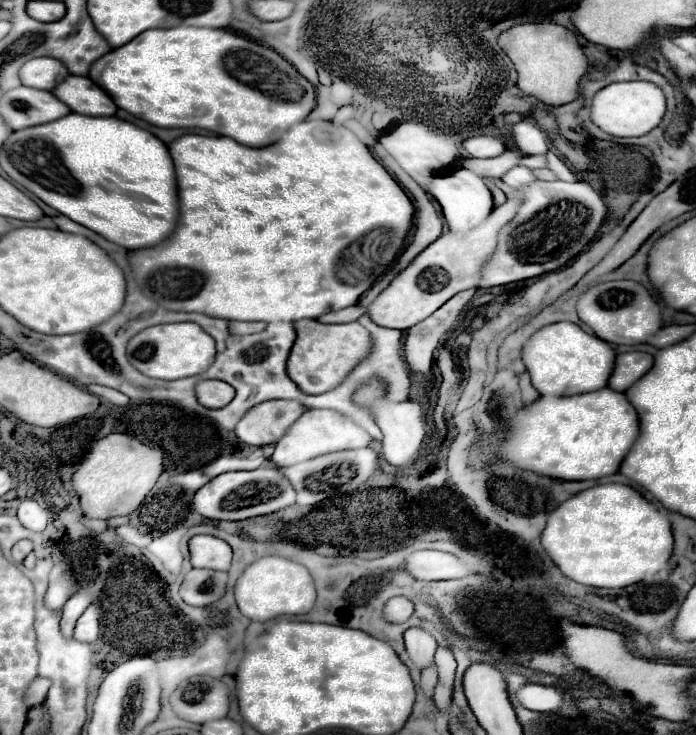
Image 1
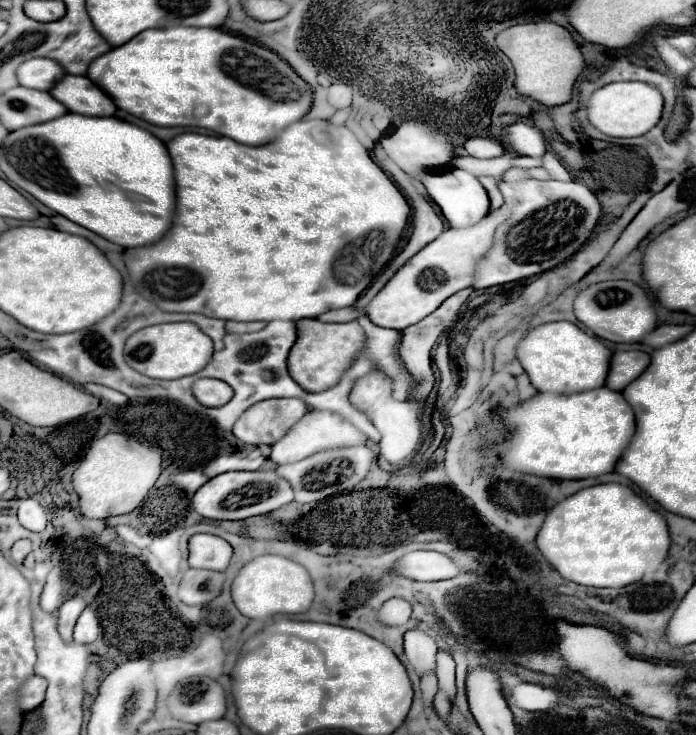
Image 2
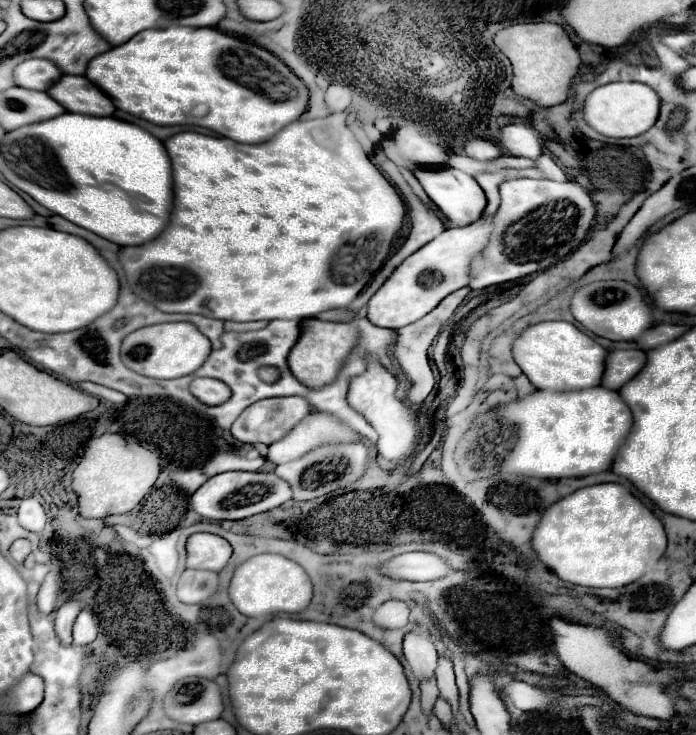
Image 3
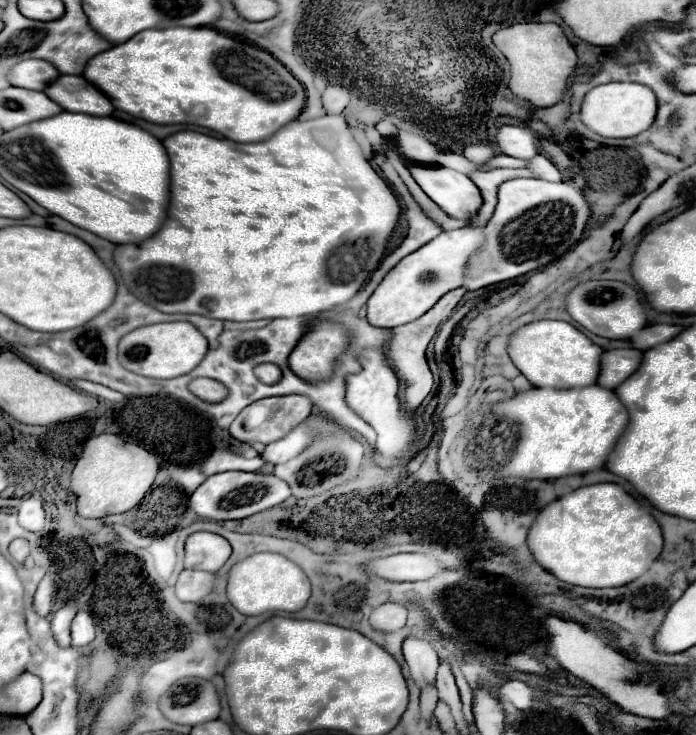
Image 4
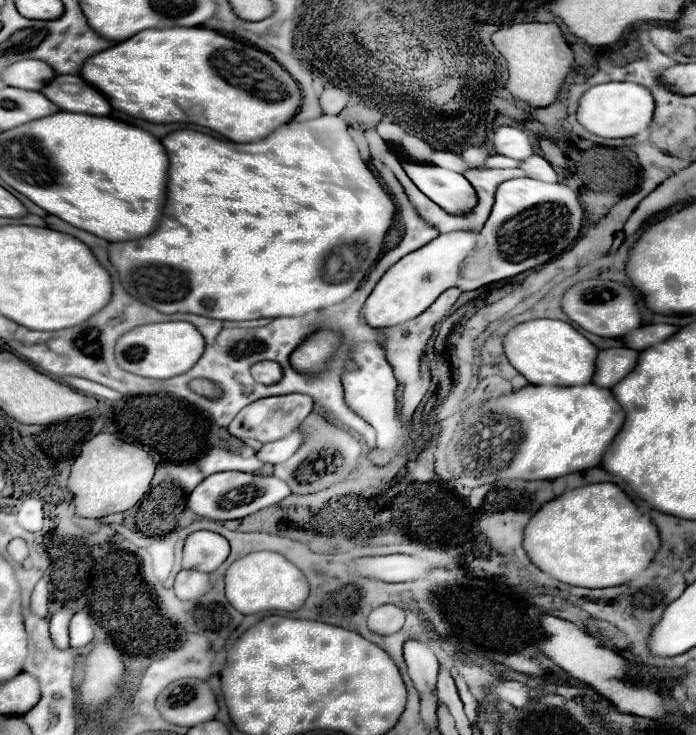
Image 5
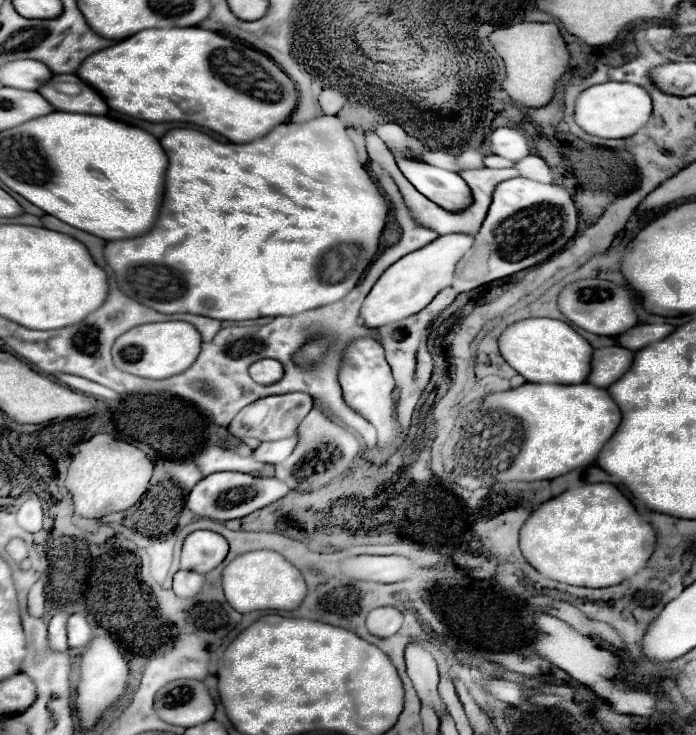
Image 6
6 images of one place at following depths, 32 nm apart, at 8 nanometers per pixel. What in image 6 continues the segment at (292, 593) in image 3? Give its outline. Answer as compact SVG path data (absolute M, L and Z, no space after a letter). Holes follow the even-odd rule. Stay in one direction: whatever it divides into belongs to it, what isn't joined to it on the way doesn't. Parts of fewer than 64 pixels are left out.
M254 550L236 556L222 572L222 590L240 614L254 610L294 610L306 596L306 582L296 566L274 550Z

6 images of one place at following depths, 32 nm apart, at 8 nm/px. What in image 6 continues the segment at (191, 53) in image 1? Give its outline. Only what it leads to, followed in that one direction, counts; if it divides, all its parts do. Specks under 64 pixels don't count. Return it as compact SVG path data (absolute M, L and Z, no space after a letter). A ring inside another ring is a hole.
M152 28L152 30L140 30L138 34L116 42L114 46L108 46L100 52L94 52L88 56L80 68L78 78L96 88L100 96L106 100L108 108L148 120L148 122L190 122L204 126L208 130L214 130L228 138L230 142L252 142L264 134L268 134L274 126L286 122L296 108L298 94L294 84L288 80L284 86L284 98L278 102L262 102L258 98L252 98L236 88L230 88L226 82L214 76L210 70L210 54L218 48L242 48L240 42L234 42L226 36L220 36L218 32L204 30L204 28Z

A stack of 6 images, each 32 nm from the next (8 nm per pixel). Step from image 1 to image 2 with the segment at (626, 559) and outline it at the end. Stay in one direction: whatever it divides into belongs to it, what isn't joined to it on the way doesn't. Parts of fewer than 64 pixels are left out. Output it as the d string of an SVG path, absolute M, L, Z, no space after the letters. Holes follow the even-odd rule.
M598 484L564 498L548 510L544 524L536 534L536 548L564 580L596 588L622 588L640 580L644 574L654 572L668 556L668 544L670 536L664 518L622 484Z

